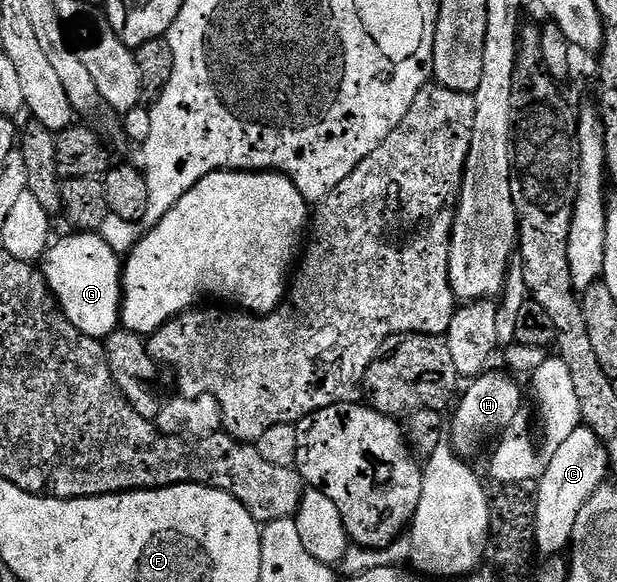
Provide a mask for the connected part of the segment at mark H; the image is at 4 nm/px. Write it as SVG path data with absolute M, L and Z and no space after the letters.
M488 371L479 374L468 384L471 385L468 389L466 386L462 390L454 406L455 423L450 424L449 439L455 452L464 459L471 459L490 437L498 438L504 431L510 430L510 425L519 417L519 408L523 405L523 389L515 382L518 380L514 376L503 373Z

